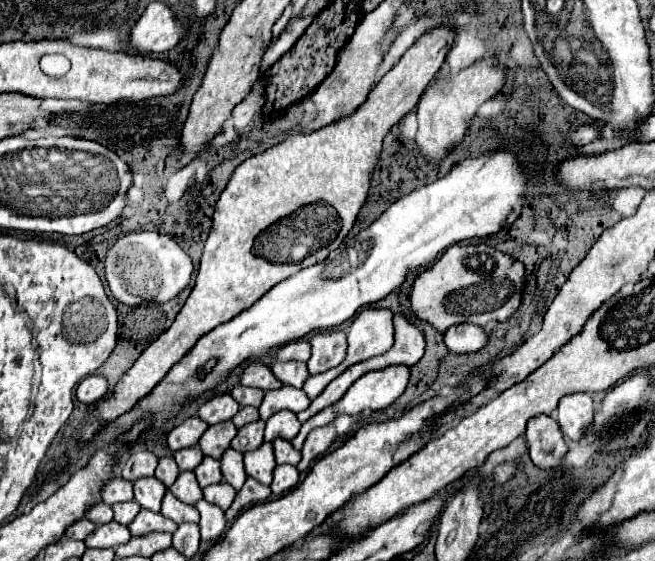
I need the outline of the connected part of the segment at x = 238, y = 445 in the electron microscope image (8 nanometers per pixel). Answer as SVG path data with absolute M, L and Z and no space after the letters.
M255 421L251 425L245 425L237 431L231 447L245 453L245 451L255 451L261 443L263 443L263 429L265 423L263 421Z

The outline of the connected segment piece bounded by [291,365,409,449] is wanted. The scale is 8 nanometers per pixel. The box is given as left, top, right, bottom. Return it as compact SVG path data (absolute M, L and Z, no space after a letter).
M391 365L391 367L387 367L387 369L371 371L371 373L363 375L363 377L359 377L359 379L347 389L347 393L345 393L337 403L325 407L323 411L319 411L317 415L313 415L307 423L303 423L301 431L299 431L297 437L291 441L293 447L295 447L295 449L301 449L301 447L303 447L303 441L307 439L307 435L309 435L313 429L317 429L317 427L325 427L327 423L331 423L331 421L333 421L337 415L341 415L341 413L347 413L347 415L359 415L359 413L365 411L365 409L373 409L373 411L377 411L377 409L385 409L385 407L389 407L389 405L391 405L391 403L393 403L403 391L405 391L407 381L409 381L409 367L405 367L405 365Z

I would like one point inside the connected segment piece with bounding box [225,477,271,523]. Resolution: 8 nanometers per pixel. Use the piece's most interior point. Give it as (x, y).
(253, 492)

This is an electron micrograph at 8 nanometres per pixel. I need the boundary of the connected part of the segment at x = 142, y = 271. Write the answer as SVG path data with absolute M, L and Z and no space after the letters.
M141 231L119 237L105 255L105 279L113 297L125 305L139 305L143 301L165 303L183 291L193 273L189 255L167 235Z

